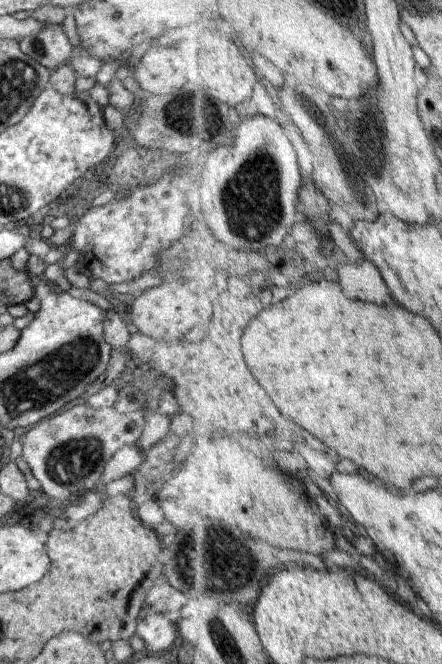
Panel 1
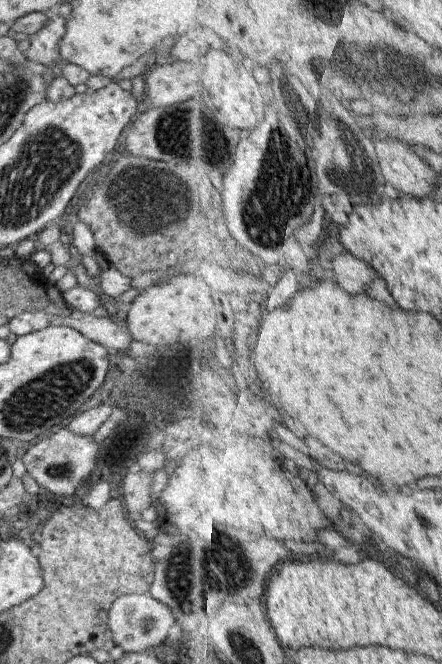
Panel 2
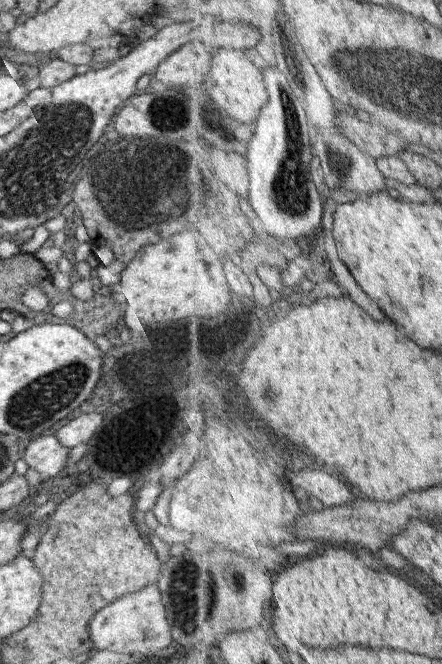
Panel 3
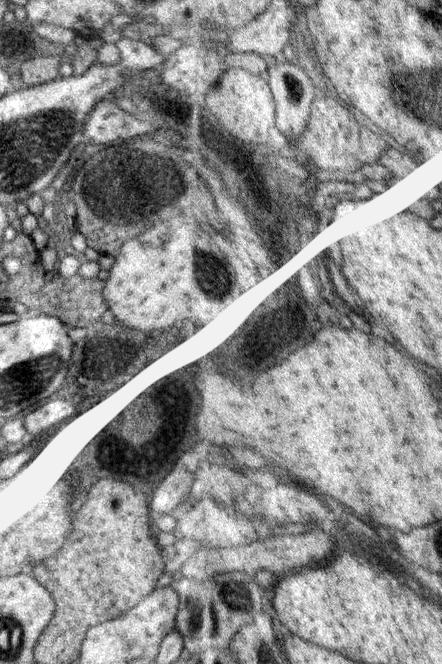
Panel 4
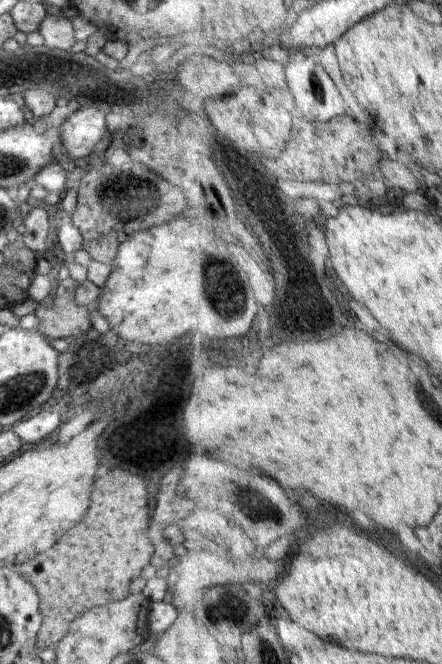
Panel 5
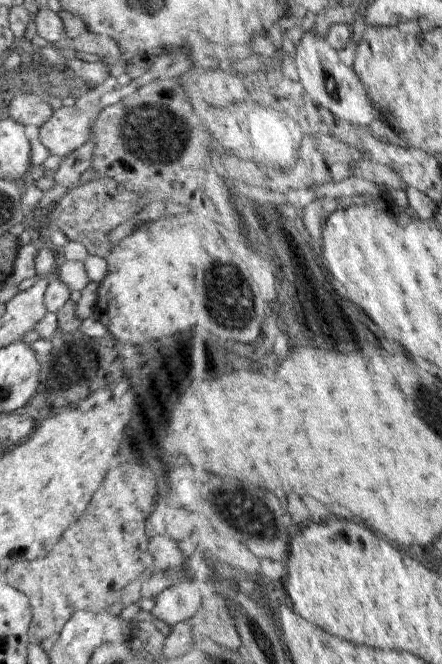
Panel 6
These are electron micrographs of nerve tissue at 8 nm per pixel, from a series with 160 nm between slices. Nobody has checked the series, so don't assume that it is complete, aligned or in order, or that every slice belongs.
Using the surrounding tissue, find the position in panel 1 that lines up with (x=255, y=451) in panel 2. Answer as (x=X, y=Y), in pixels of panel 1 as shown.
(x=253, y=462)

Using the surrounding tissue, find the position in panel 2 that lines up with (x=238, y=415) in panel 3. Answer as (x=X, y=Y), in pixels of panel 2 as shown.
(x=244, y=413)

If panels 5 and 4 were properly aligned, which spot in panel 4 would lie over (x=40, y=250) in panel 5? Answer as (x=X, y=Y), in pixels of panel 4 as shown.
(x=38, y=248)

